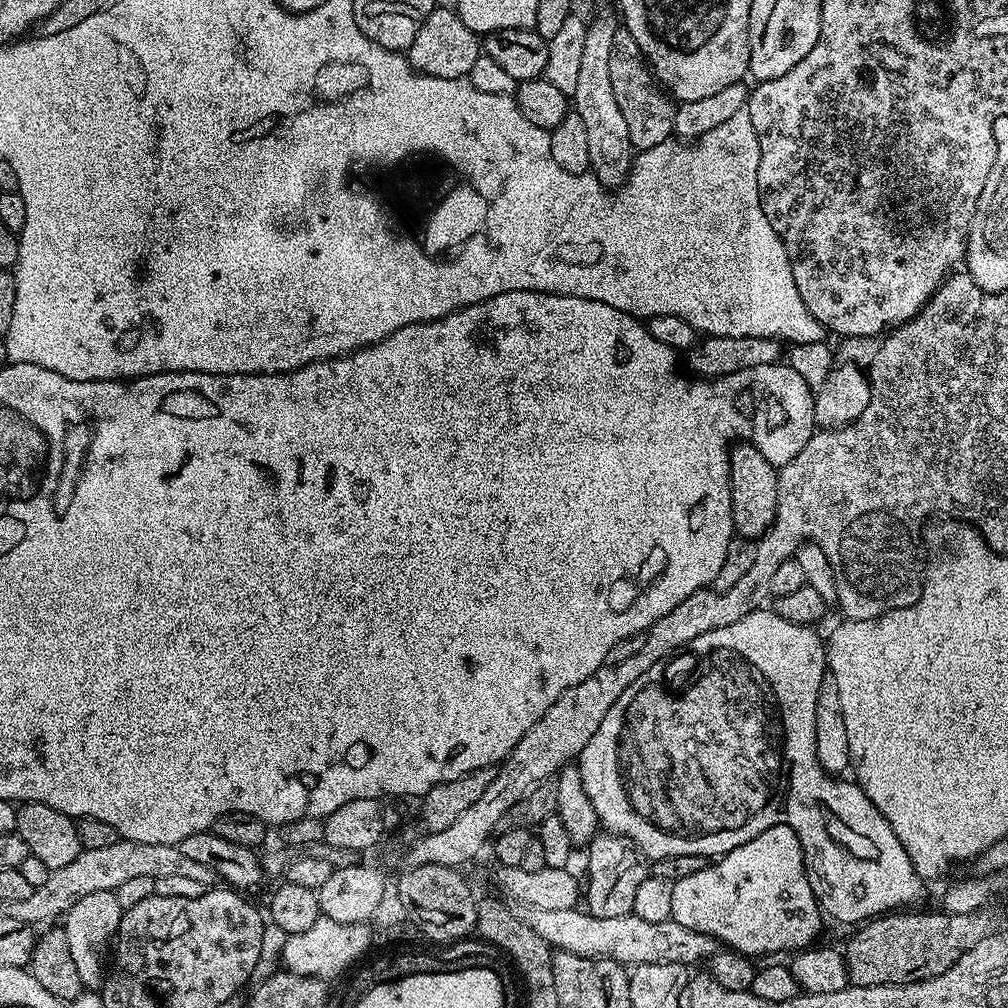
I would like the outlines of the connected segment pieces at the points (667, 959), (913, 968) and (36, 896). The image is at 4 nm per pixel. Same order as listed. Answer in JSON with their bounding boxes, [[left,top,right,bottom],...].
[[519,907,718,966],[842,906,1005,988],[3,839,214,926]]

